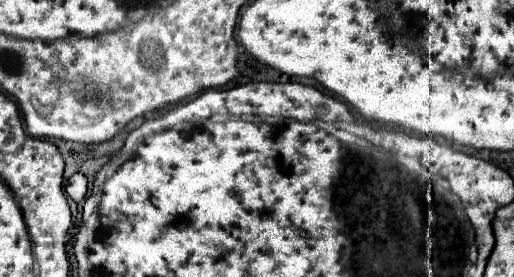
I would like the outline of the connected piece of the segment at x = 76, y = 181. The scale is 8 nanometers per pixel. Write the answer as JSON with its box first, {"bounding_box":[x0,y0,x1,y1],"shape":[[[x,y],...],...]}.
{"bounding_box":[65,172,87,202],"shape":[[[75,172],[75,174],[69,178],[69,182],[65,184],[65,192],[67,192],[75,202],[83,200],[83,196],[87,194],[87,178],[85,178],[81,172]]]}

